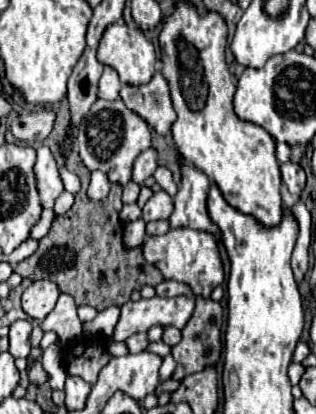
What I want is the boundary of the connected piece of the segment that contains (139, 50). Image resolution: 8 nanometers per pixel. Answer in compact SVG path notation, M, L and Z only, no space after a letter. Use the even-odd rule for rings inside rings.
M117 21L117 23L111 23L105 31L103 31L103 37L99 41L99 47L97 47L97 59L103 63L103 65L109 65L113 67L121 81L123 83L129 83L129 85L143 85L143 83L149 83L153 73L155 73L155 47L153 43L135 27L129 27L125 25L123 21Z

